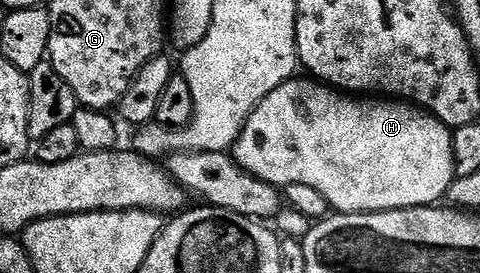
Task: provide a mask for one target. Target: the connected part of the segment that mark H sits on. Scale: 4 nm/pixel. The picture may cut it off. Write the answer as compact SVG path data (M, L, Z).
M295 77L280 85L264 101L258 103L257 109L248 117L242 132L235 140L232 158L243 170L271 183L274 187L285 189L292 183L312 185L330 202L331 208L338 213L351 211L395 211L405 207L429 207L446 199L446 190L454 184L454 158L452 157L452 131L445 127L439 119L435 119L429 111L413 106L405 101L363 101L358 97L347 97L343 92L313 78Z

